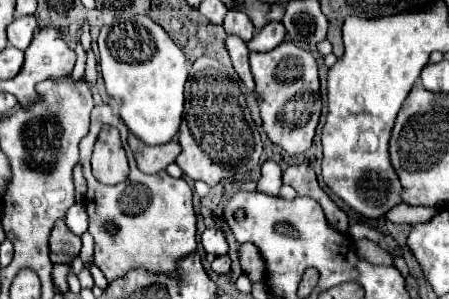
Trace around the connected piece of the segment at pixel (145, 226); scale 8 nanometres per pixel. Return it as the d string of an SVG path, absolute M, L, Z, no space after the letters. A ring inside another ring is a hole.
M97 103L91 113L91 129L81 141L81 165L83 165L83 175L87 179L85 209L89 215L89 233L95 239L95 265L103 271L107 281L121 279L131 269L147 269L151 273L163 273L167 277L177 279L179 261L189 253L193 253L197 247L195 243L197 217L191 203L193 191L185 183L185 179L175 179L167 171L155 175L139 171L127 147L127 127L121 121L121 117L115 115L113 109L105 103ZM107 125L119 129L131 167L129 177L115 187L99 183L91 175L91 163L89 163L97 135ZM105 223L115 223L117 231L113 233L105 231Z

